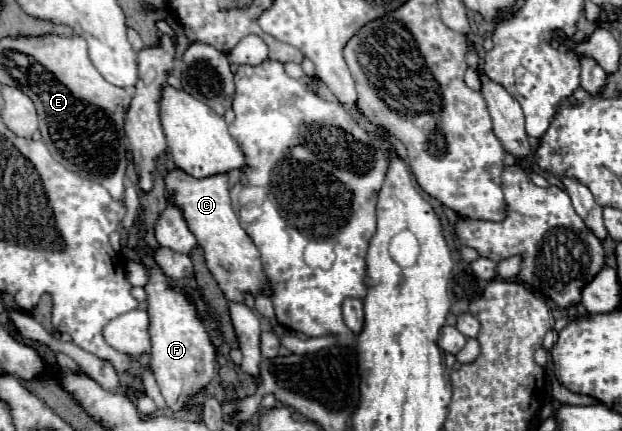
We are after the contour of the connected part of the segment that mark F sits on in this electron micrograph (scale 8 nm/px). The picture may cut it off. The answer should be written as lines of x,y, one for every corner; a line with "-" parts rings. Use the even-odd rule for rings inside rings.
143,254
143,264
147,266
151,278
145,286
149,302
149,334
151,334
151,370
161,388
167,406
173,412
181,412
193,396
197,396
215,376
215,348
209,340
205,324
201,324
193,302
177,288
171,288
167,276
153,264
151,256

